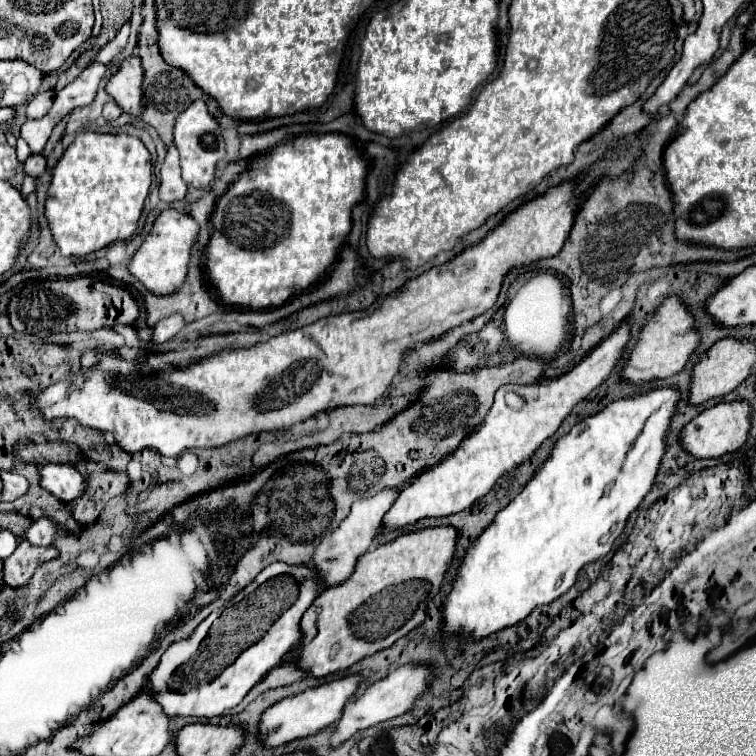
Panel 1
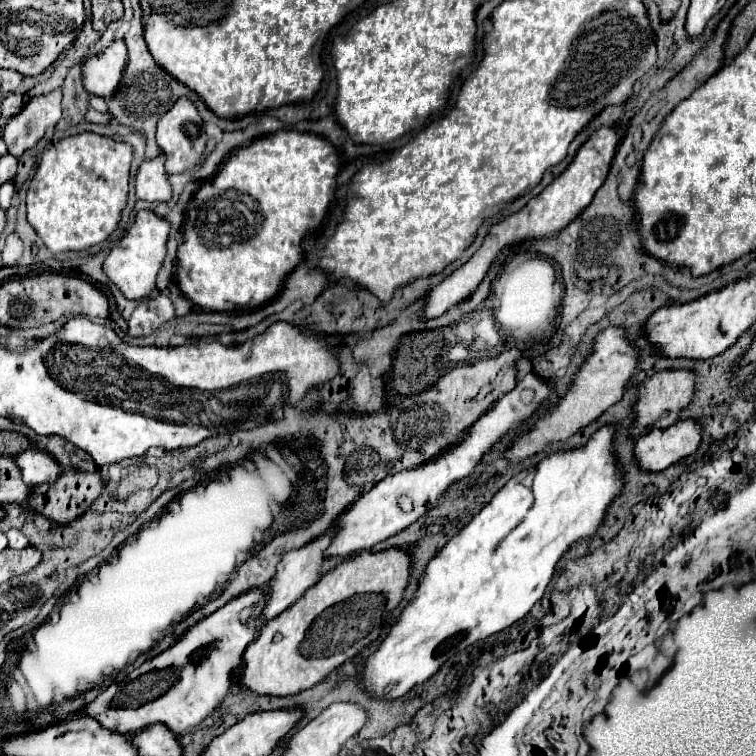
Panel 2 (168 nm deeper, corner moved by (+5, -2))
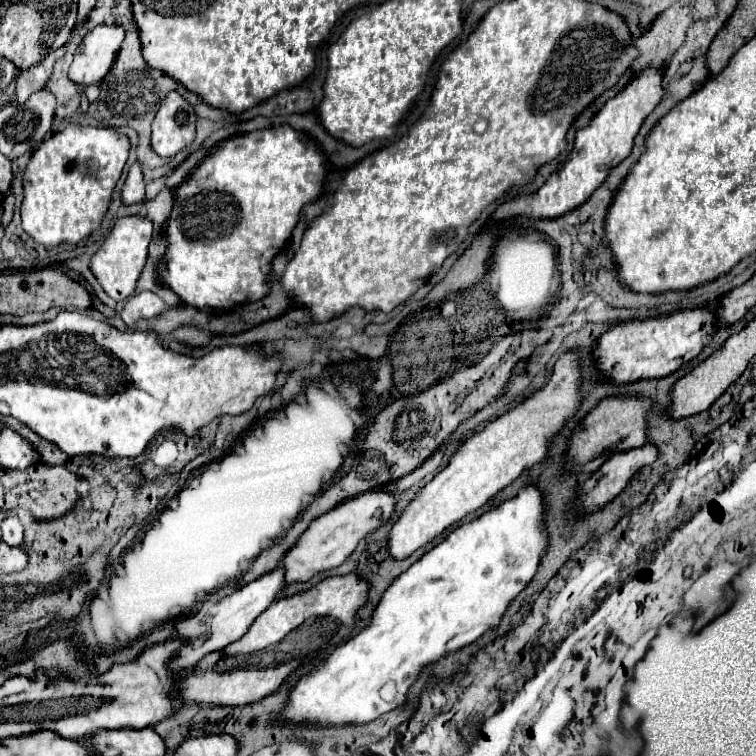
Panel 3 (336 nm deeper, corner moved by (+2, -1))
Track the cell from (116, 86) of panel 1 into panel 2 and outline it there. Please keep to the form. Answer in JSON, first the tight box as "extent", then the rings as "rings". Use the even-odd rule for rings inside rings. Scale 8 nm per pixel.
{"extent":[83,40,127,100],"rings":[[[115,40],[105,52],[93,56],[83,64],[83,82],[89,94],[105,100],[113,98],[127,66],[127,46],[123,40]]]}

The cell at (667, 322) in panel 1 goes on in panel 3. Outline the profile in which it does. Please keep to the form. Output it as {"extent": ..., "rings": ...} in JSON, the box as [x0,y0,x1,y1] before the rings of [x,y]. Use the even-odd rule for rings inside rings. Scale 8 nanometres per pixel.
{"extent":[388,351,580,561],"rings":[[[574,351],[564,353],[554,365],[550,381],[542,389],[534,391],[526,401],[518,403],[514,409],[506,411],[482,431],[466,437],[460,443],[448,465],[418,491],[418,495],[402,509],[392,525],[388,533],[388,553],[392,559],[400,561],[410,557],[416,549],[430,543],[444,529],[460,523],[466,515],[490,501],[526,467],[532,467],[544,459],[550,439],[564,427],[568,417],[572,417],[572,411],[580,407],[580,373],[576,373],[576,365],[578,355]]]}

